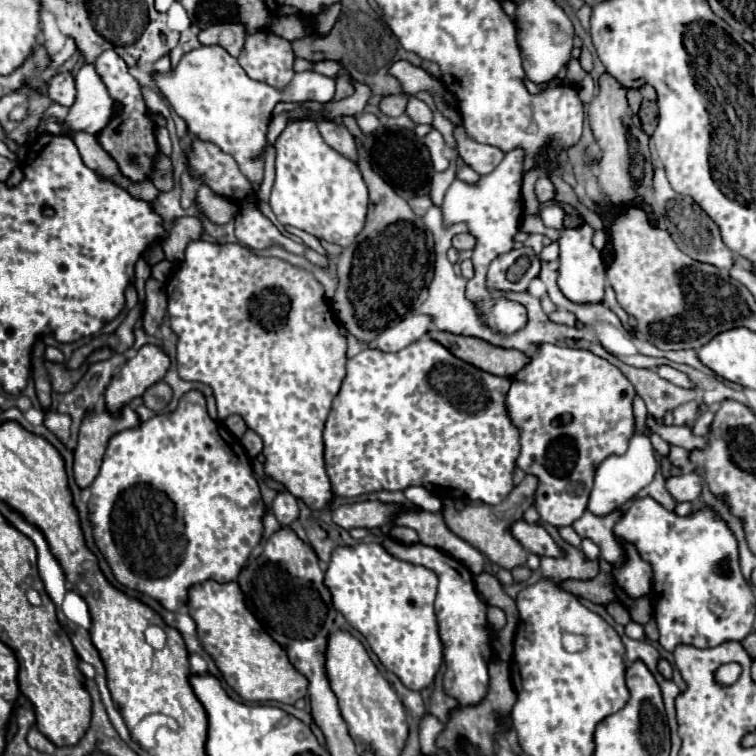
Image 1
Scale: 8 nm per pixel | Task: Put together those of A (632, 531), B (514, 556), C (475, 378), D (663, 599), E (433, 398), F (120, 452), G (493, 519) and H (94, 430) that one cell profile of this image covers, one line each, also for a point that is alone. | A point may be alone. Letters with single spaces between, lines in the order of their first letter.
A D
B G
C E
F
H

